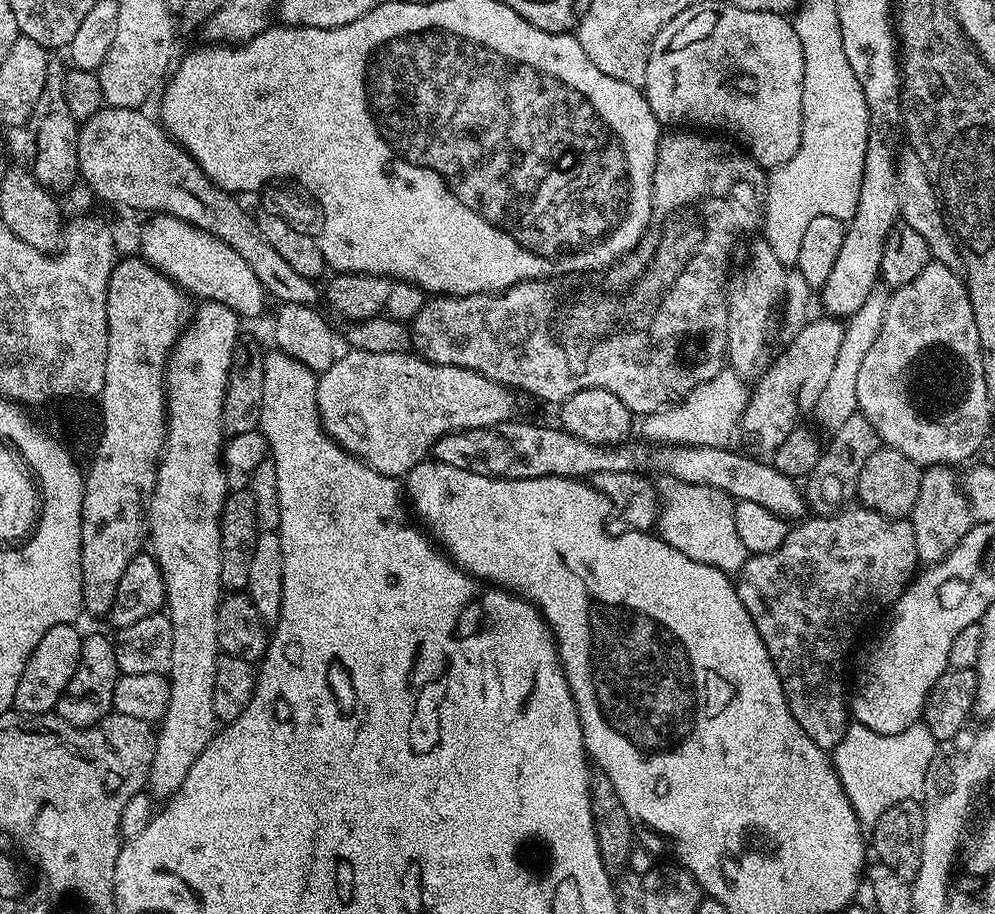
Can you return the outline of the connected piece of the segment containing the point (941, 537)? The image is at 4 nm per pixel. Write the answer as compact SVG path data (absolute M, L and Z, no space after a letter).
M933 464L925 467L921 474L921 484L918 486L918 498L914 502L910 515L914 542L916 543L916 558L921 565L931 566L939 560L944 560L962 538L971 530L974 517L968 499L964 497L964 489L951 467Z

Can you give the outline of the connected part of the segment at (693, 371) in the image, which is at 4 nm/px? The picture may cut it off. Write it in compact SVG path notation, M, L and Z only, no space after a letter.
M672 130L669 134L661 135L656 169L652 183L652 221L648 223L644 237L636 243L628 255L617 260L597 280L588 274L573 274L571 276L549 276L542 280L524 280L520 284L510 286L504 292L479 292L469 296L450 296L436 294L425 299L422 310L410 321L410 331L414 344L422 353L425 360L434 364L458 366L481 372L486 378L504 385L506 388L520 388L545 400L548 404L559 406L569 400L578 390L610 390L637 417L643 418L666 408L673 402L682 400L688 392L704 382L714 378L726 368L726 353L728 350L728 297L726 295L726 277L728 259L732 256L732 247L743 232L752 232L762 224L762 201L766 191L766 172L761 168L743 147L729 142L716 134L705 134L700 130Z

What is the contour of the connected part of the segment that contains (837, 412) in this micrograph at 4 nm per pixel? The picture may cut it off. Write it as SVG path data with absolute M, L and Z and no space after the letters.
M877 286L866 294L866 302L858 306L858 310L847 317L844 324L844 337L842 346L838 350L838 358L834 362L834 370L826 381L822 390L822 398L818 398L812 416L815 417L828 431L833 432L846 422L847 418L854 416L858 410L858 370L862 367L862 361L874 346L874 338L878 338L878 330L882 330L882 318L886 318L886 306L888 305L889 289Z

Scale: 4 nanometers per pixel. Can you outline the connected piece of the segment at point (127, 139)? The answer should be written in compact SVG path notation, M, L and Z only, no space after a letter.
M103 107L98 114L83 121L78 128L78 166L82 180L100 200L108 204L121 204L124 208L137 208L147 214L167 214L185 220L196 228L216 236L226 246L238 250L242 259L254 270L258 282L262 282L265 293L272 296L280 304L311 304L317 303L318 288L313 281L302 278L285 260L278 255L278 250L262 238L259 223L239 204L237 197L225 188L219 188L213 180L198 166L188 152L185 152L155 119L152 120L140 108Z

